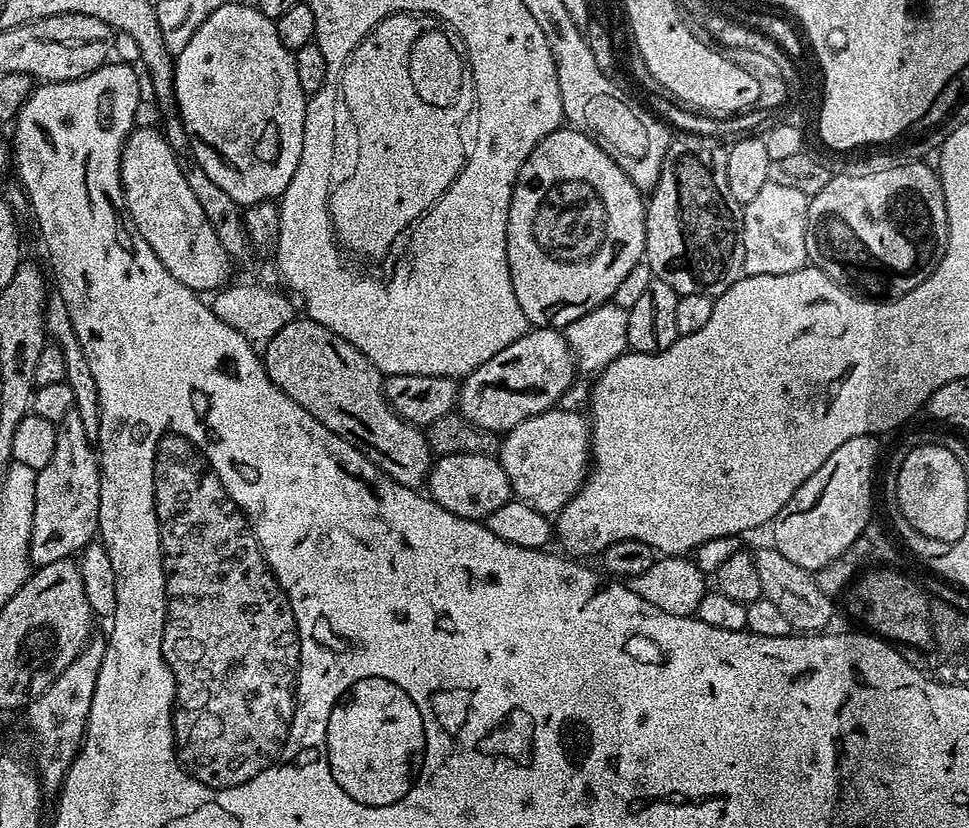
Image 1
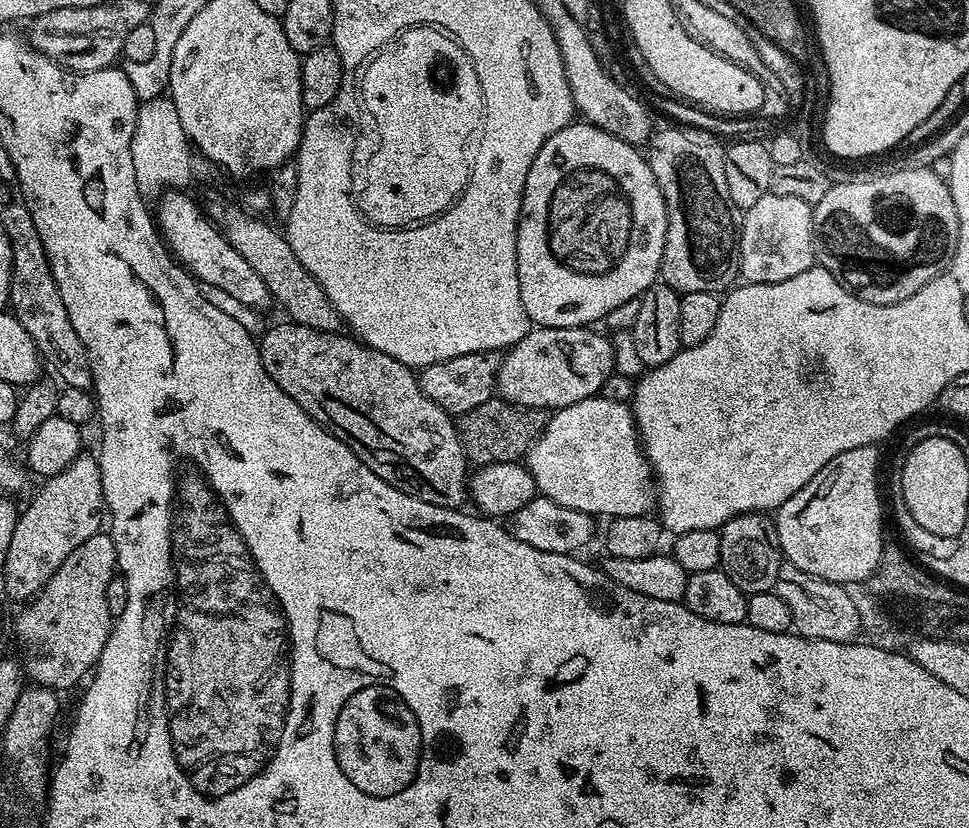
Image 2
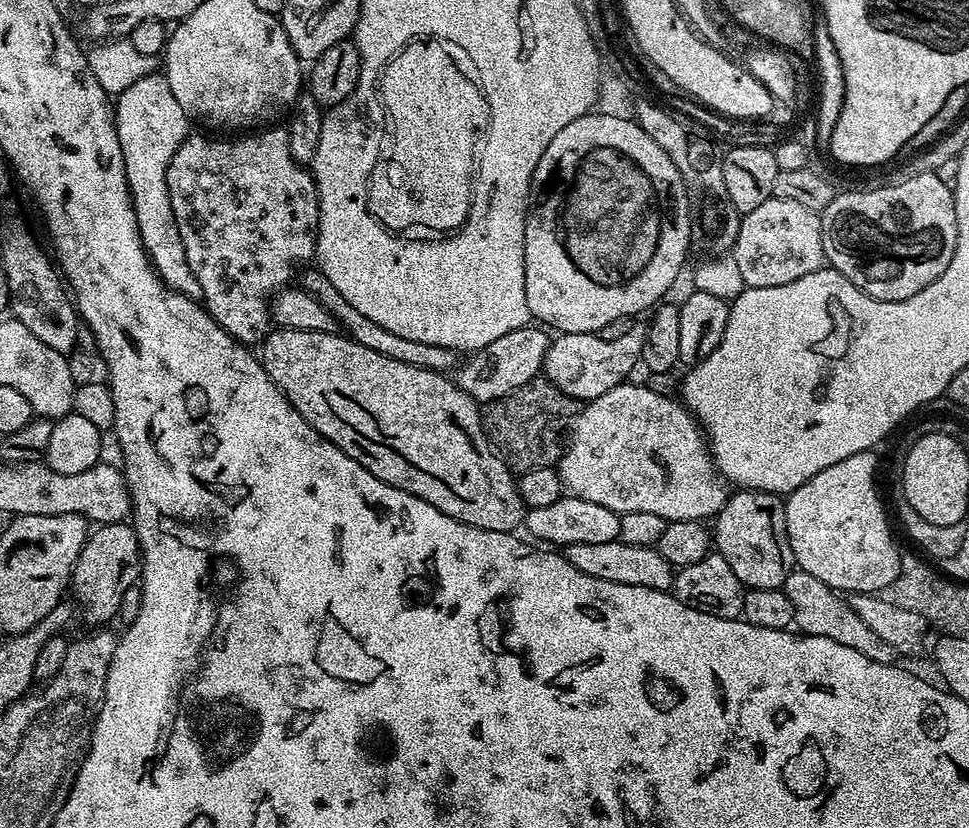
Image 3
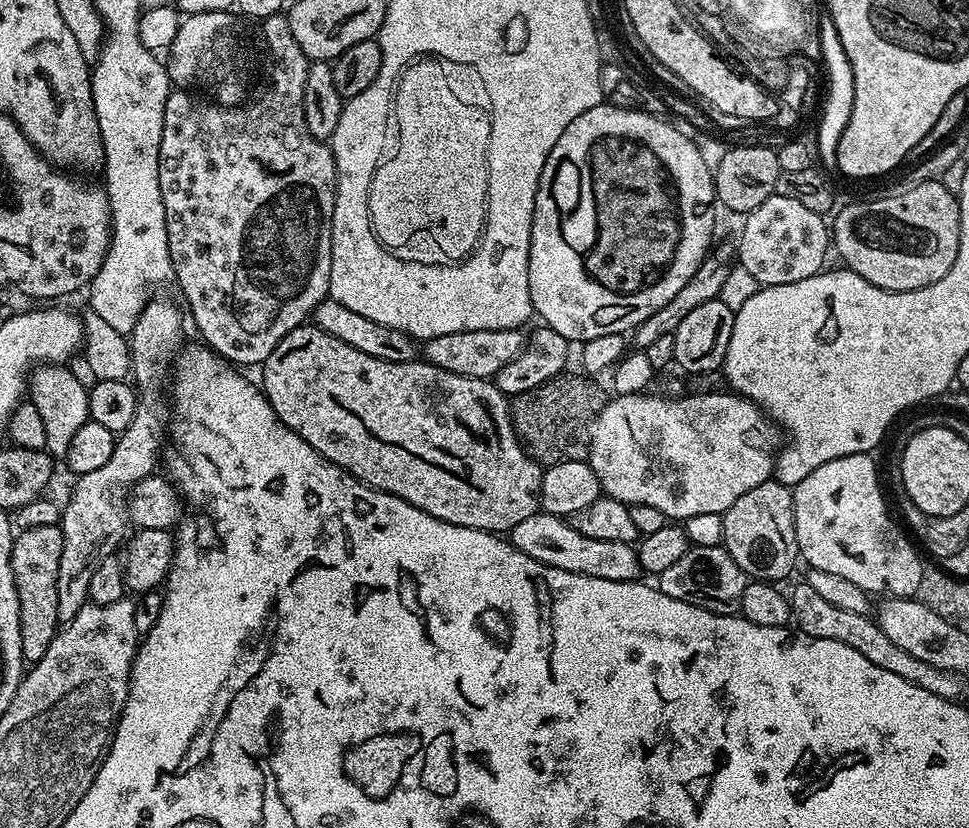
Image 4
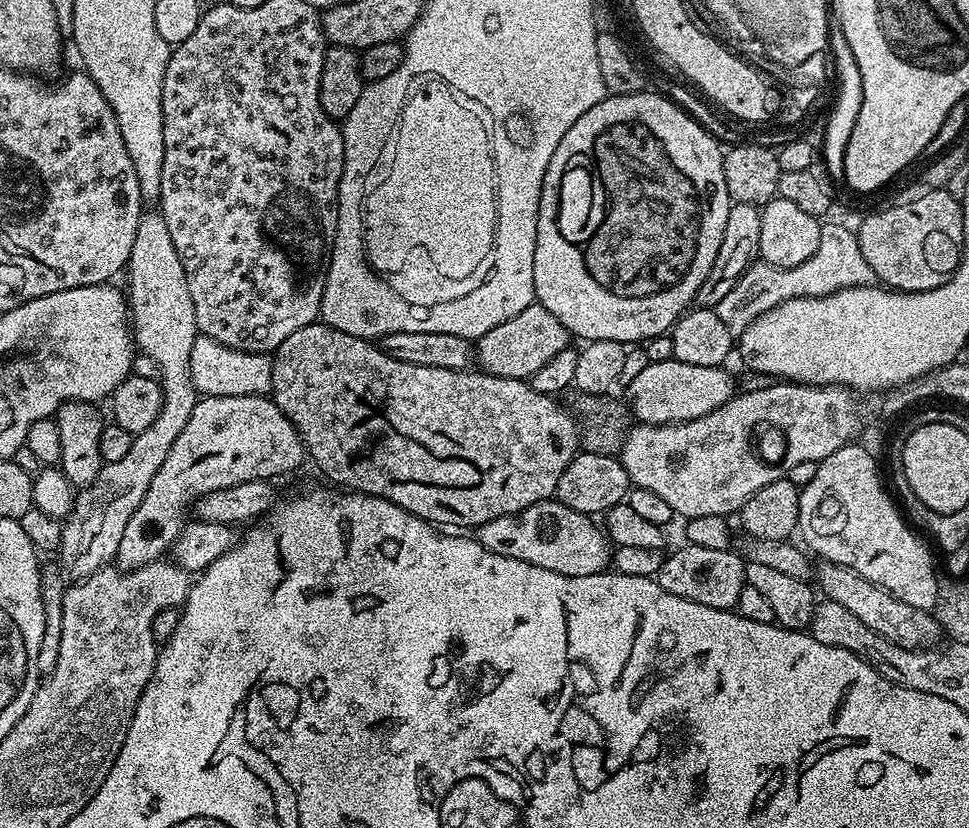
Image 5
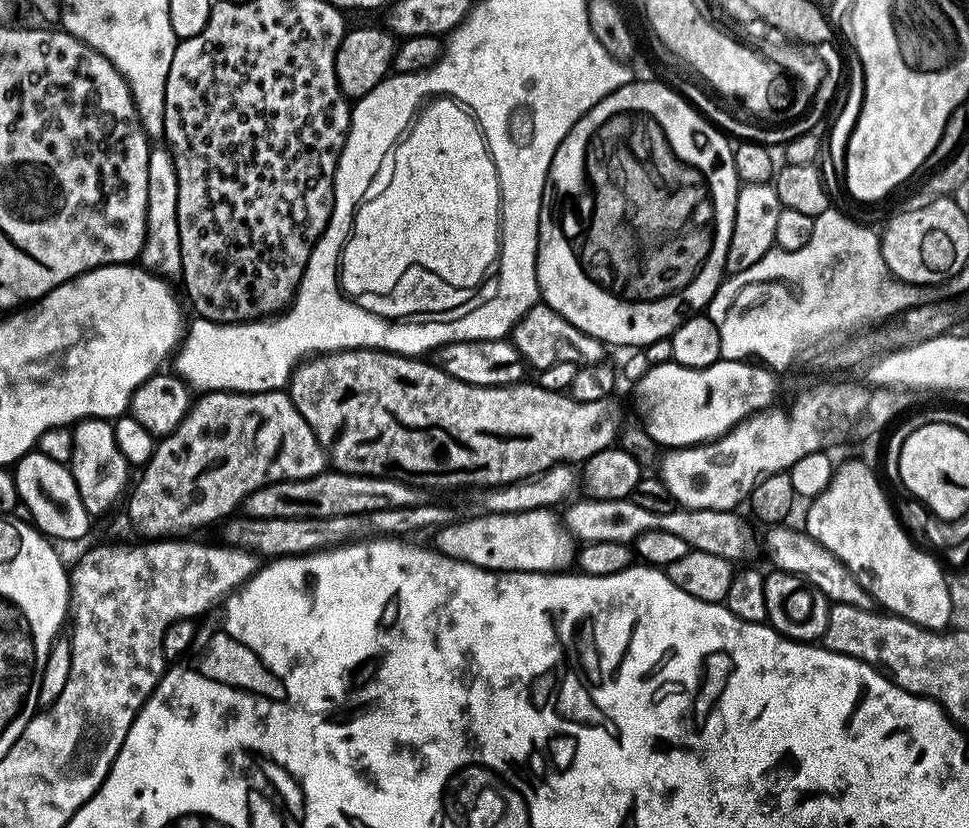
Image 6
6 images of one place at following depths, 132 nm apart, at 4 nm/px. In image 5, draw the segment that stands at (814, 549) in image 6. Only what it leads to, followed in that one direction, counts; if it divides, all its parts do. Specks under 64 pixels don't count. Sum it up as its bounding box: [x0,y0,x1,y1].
[814,560,942,648]

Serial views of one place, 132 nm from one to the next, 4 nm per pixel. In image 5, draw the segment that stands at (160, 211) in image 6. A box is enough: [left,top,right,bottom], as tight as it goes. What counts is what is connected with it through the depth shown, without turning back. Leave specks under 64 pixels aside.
[58,210,198,580]

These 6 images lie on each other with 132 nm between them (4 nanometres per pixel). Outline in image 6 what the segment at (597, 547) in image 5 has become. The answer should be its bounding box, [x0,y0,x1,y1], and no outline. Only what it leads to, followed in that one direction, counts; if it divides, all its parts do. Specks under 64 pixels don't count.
[435,508,578,572]

